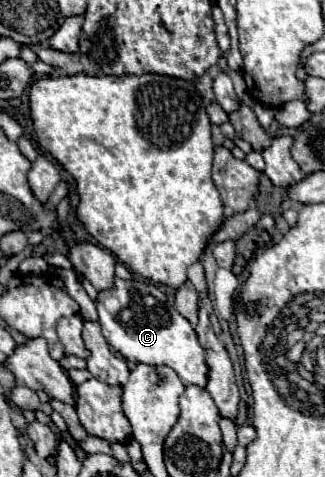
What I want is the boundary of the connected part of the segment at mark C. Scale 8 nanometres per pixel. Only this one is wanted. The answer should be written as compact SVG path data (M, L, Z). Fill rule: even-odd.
M113 278L111 288L99 290L95 306L105 340L125 360L135 364L145 362L155 366L169 366L185 384L195 384L201 388L207 384L205 352L197 342L193 326L173 306L167 304L165 294L155 284L145 284L145 280L137 278Z

